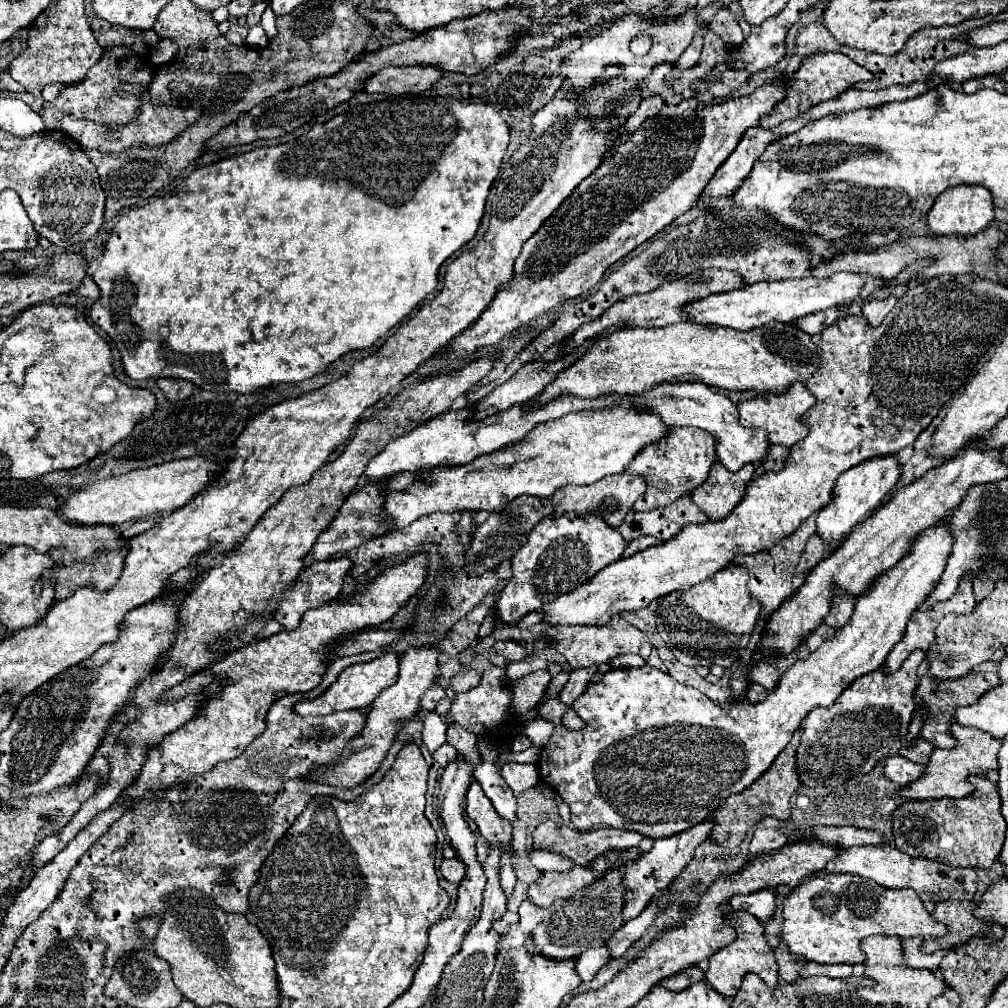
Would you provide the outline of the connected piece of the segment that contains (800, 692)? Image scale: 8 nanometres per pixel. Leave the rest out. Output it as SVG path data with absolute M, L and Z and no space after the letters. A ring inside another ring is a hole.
M942 518L934 526L922 530L912 540L908 554L900 558L896 566L876 576L872 586L856 600L850 622L838 628L834 638L824 642L824 646L812 652L806 660L798 660L788 672L784 672L776 690L772 690L758 704L748 704L748 700L744 700L732 704L726 714L700 690L680 684L670 674L664 674L662 670L652 668L648 664L640 668L608 670L602 680L590 682L588 688L572 702L572 706L566 706L560 696L544 694L534 706L534 718L552 722L554 732L548 744L542 748L540 762L536 766L540 780L546 782L570 806L570 820L578 830L572 830L564 824L554 824L550 820L542 822L534 830L534 846L540 846L544 850L556 848L560 854L572 858L578 866L588 866L588 862L596 860L608 850L638 846L644 836L666 838L688 830L690 826L704 822L704 818L708 818L716 808L720 808L730 794L738 794L748 788L762 772L770 768L774 758L790 742L800 722L816 706L834 704L848 684L852 684L864 674L874 672L886 662L886 656L904 636L906 622L930 596L934 586L940 582L940 576L944 574L946 560L952 554L954 544L952 530L948 524L950 520ZM568 708L576 710L576 714L584 720L584 728L572 732L562 724L562 716Z

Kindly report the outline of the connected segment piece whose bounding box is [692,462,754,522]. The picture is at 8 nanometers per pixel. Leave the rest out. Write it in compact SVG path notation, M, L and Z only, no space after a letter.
M716 462L710 470L708 480L692 492L692 500L708 516L708 520L722 520L744 496L744 490L752 480L752 474L752 464L746 464L738 472L728 472L724 466Z

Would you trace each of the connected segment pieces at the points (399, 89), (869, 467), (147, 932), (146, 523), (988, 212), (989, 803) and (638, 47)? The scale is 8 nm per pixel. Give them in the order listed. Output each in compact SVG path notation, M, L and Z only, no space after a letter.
M408 66L408 68L384 68L368 78L366 92L386 94L422 94L430 90L442 72L436 66Z
M888 454L888 456L882 456L882 458L870 458L870 460L860 462L860 466L854 466L852 470L846 470L836 480L830 504L824 506L824 510L818 512L818 518L816 518L818 534L826 542L842 540L858 522L868 518L884 502L886 494L900 480L900 474L902 474L902 468L898 466L896 454Z
M152 918L152 920L142 920L142 922L140 922L140 928L142 928L144 936L146 936L148 940L152 940L152 938L156 936L158 928L160 928L160 918Z
M138 520L138 522L134 522L130 528L126 528L122 534L126 536L126 538L132 538L132 536L136 536L136 534L140 534L140 532L146 532L148 528L152 528L156 522L154 520Z
M954 186L944 190L932 210L928 212L928 228L936 236L974 236L988 228L988 224L994 220L994 204L992 194L984 186Z
M972 776L968 782L974 786L974 792L962 800L908 800L898 806L890 816L896 848L914 858L922 856L950 866L990 868L1000 856L1006 832L998 788L984 776Z
M642 34L642 36L636 36L636 38L632 40L632 46L630 46L630 50L632 50L634 54L646 54L646 52L650 50L650 46L652 46L650 38L646 38L646 36Z

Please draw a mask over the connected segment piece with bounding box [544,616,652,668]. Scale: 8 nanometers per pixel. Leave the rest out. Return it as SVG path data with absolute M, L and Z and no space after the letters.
M616 616L610 620L610 624L604 626L550 626L544 632L548 638L552 638L552 646L562 652L568 660L568 664L574 664L574 668L586 668L586 666L600 666L604 662L610 662L614 656L620 654L638 654L642 658L648 658L652 652L652 644L646 640L646 636L624 622L622 616Z

